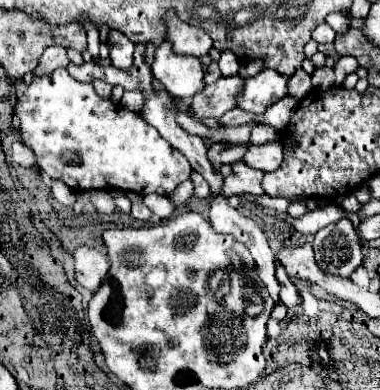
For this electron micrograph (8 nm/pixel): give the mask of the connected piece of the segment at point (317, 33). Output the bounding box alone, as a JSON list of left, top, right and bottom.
[313,23,335,45]

